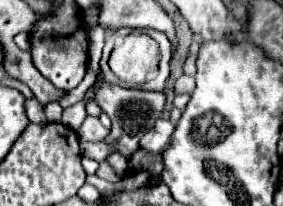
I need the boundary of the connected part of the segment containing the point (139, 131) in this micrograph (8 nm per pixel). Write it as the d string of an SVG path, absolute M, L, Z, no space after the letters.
M99 71L97 75L97 83L95 83L95 101L101 107L103 113L107 113L107 117L111 119L111 133L103 139L107 145L111 145L117 153L121 153L127 161L131 161L131 155L139 149L139 139L143 137L143 133L147 133L155 121L159 119L163 105L165 105L165 95L157 93L157 91L135 91L135 89L123 89L119 85L111 85L111 83L101 83L103 81L103 73Z

